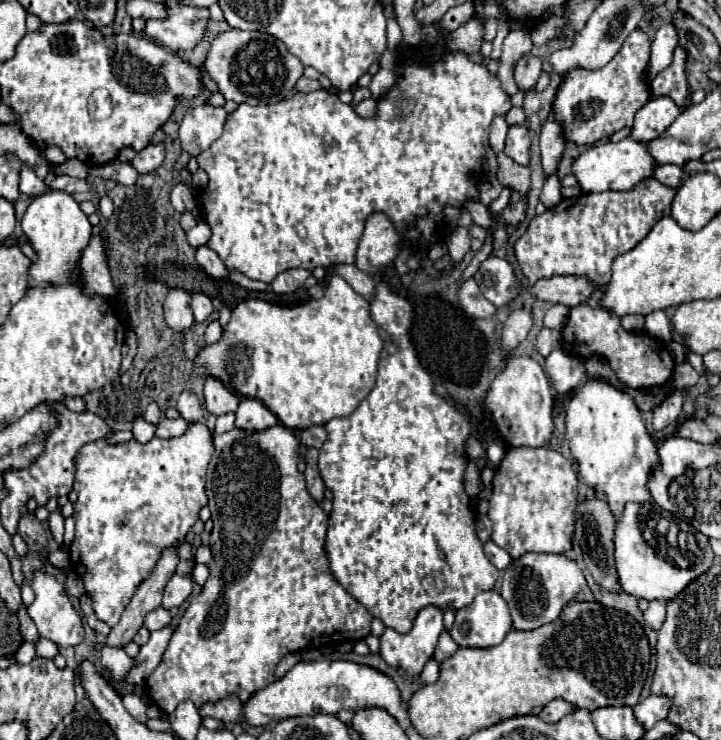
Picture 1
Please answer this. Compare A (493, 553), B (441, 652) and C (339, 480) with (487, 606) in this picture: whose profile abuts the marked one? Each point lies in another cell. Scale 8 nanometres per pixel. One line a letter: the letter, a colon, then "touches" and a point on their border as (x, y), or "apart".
A: apart
B: touches (454, 640)
C: touches (474, 598)

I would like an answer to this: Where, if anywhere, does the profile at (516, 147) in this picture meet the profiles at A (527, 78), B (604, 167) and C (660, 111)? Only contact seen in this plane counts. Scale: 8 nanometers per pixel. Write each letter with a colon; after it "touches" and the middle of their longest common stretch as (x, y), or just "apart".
A: apart
B: apart
C: apart

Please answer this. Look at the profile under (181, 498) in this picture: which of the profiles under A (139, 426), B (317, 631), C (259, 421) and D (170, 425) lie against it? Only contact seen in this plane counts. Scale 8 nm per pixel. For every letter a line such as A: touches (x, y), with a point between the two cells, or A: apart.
A: touches (143, 442)
B: touches (207, 468)
C: apart
D: touches (173, 436)

